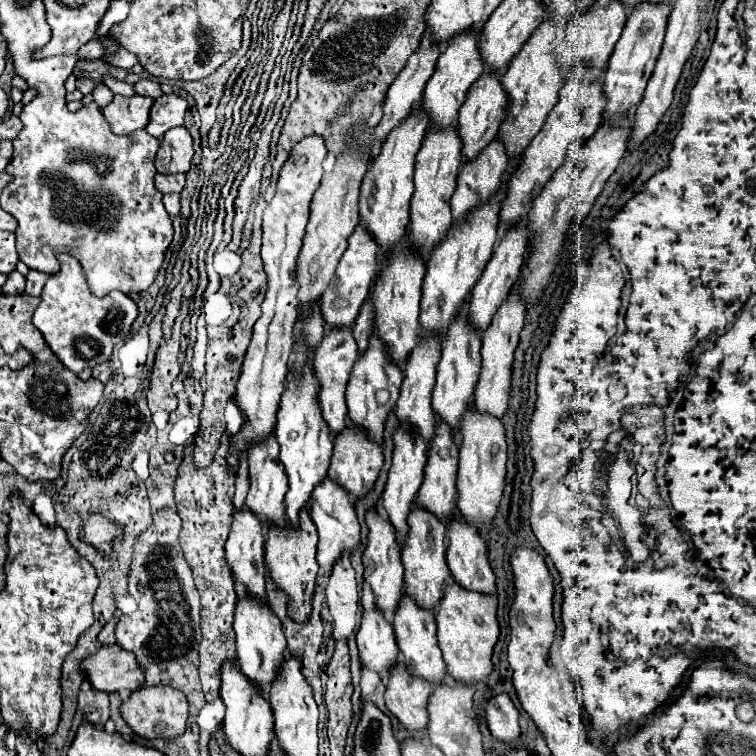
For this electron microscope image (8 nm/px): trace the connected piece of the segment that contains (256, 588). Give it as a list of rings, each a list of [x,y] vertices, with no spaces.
[[[235,508],[233,510],[233,524],[229,532],[229,540],[225,544],[227,560],[231,566],[231,572],[241,580],[245,590],[259,600],[265,600],[265,558],[263,558],[263,544],[265,544],[265,528],[249,508]]]

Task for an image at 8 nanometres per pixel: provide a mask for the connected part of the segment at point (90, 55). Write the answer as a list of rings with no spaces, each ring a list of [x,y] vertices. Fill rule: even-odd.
[[[94,38],[87,44],[83,45],[77,52],[77,57],[79,59],[86,59],[86,60],[101,58],[105,53],[105,49],[101,44],[101,42],[98,40],[99,39]]]

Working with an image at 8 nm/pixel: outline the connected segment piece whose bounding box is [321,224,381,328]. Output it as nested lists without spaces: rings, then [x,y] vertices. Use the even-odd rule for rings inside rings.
[[[359,224],[353,232],[353,236],[349,236],[349,246],[345,250],[345,254],[341,256],[335,274],[329,282],[329,288],[325,290],[325,294],[321,296],[321,310],[323,310],[323,318],[325,322],[335,328],[335,326],[351,326],[353,320],[359,314],[359,308],[363,306],[363,302],[369,298],[371,292],[371,284],[373,278],[377,274],[377,256],[381,252],[381,246],[373,240],[373,236]]]

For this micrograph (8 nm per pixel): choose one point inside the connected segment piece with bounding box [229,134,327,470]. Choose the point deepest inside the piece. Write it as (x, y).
(266, 365)

